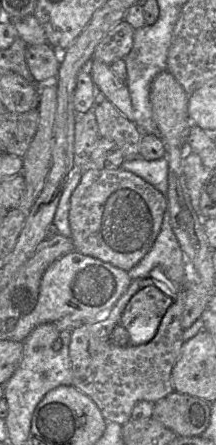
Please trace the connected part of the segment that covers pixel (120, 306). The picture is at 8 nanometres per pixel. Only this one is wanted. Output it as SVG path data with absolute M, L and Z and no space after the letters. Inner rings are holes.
M155 267L149 277L133 279L126 292L103 317L85 322L72 331L69 345L72 385L94 401L107 422L124 425L131 419L135 404L140 401L156 403L174 391L172 369L185 342L181 324L184 306L184 284L173 284L160 267ZM152 285L172 299L154 338L138 346L111 343L111 334L121 324L123 311L131 298L141 289Z

